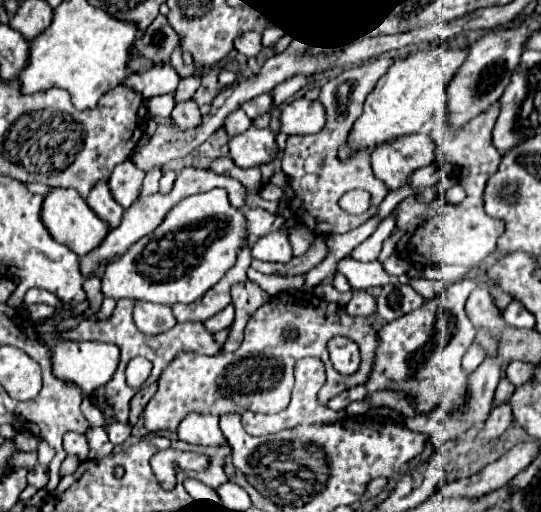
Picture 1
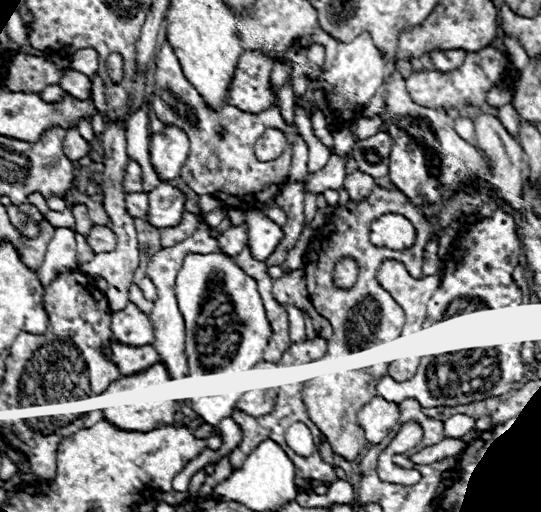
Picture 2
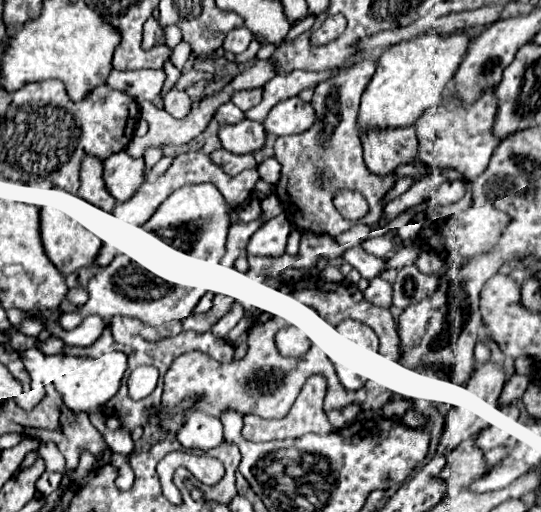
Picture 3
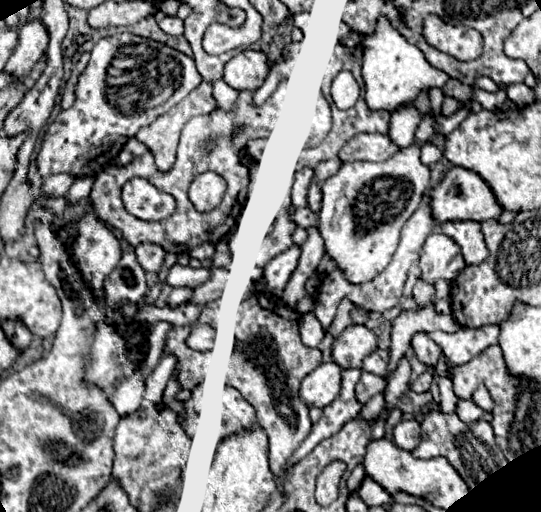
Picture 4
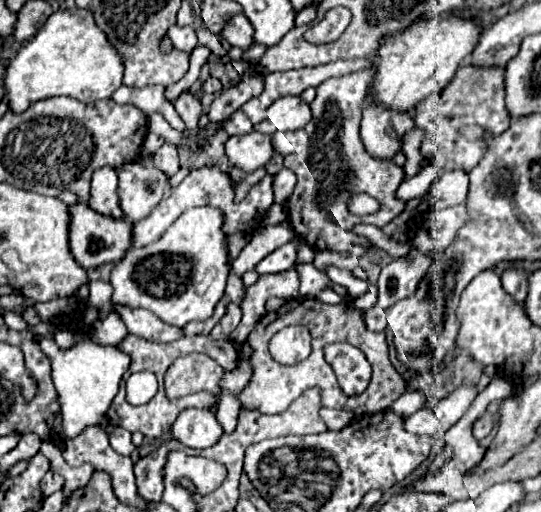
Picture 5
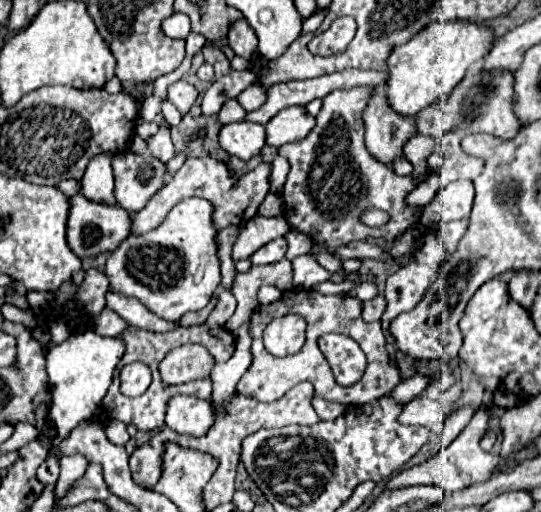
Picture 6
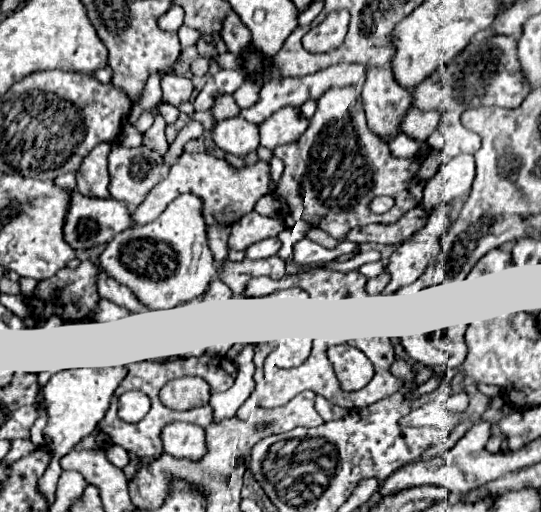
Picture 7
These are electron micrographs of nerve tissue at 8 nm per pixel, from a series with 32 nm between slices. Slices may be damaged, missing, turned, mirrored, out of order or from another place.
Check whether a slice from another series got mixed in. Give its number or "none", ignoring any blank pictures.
none

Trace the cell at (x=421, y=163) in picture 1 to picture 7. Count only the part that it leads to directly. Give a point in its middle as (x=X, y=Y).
(x=385, y=104)

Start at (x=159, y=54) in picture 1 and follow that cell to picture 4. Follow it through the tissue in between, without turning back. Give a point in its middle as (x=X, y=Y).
(x=481, y=397)

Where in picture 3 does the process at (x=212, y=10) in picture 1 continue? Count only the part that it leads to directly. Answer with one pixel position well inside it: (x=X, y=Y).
(x=188, y=2)

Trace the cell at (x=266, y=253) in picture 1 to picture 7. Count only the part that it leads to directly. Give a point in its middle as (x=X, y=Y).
(x=269, y=247)

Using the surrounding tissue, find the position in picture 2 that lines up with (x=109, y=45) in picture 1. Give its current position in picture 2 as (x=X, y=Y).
(x=5, y=268)

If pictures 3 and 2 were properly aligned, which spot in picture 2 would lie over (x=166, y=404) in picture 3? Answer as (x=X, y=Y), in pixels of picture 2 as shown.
(x=333, y=434)

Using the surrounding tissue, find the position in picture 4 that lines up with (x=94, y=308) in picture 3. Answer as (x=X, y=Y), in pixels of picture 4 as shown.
(x=411, y=153)

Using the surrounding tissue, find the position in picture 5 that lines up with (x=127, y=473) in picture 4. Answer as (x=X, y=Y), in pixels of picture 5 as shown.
(x=490, y=121)

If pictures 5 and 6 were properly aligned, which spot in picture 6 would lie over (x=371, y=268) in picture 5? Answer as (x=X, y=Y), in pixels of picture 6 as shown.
(x=377, y=278)

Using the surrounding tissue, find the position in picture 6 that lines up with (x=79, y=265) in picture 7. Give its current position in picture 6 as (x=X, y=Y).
(x=85, y=275)

